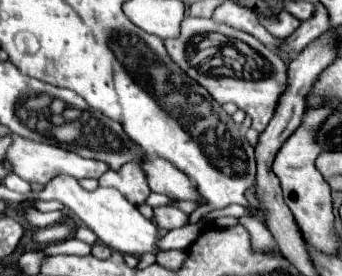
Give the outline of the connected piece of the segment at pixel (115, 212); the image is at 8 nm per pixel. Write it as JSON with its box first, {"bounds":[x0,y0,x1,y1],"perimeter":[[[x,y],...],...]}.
{"bounds":[34,175,158,257],"perimeter":[[[56,175],[50,183],[46,183],[46,187],[34,195],[36,199],[42,201],[62,201],[86,227],[90,227],[98,239],[108,245],[114,251],[120,253],[130,253],[136,257],[142,257],[144,253],[156,253],[156,241],[158,241],[158,227],[148,221],[146,217],[140,215],[138,207],[128,203],[124,199],[124,195],[116,189],[106,189],[106,187],[98,187],[96,191],[86,191],[84,187],[80,187],[80,183],[74,177],[68,175]]]}

